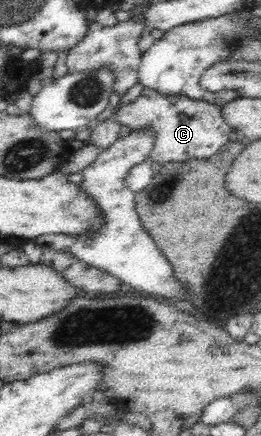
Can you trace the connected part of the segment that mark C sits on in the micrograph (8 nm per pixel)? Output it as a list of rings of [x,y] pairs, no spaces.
[[[145,88],[136,100],[128,105],[120,105],[112,115],[112,119],[131,131],[142,129],[154,131],[156,143],[152,152],[148,153],[147,160],[165,164],[209,158],[228,142],[230,132],[233,130],[225,123],[222,109],[222,106],[204,100],[182,96],[165,97]]]

